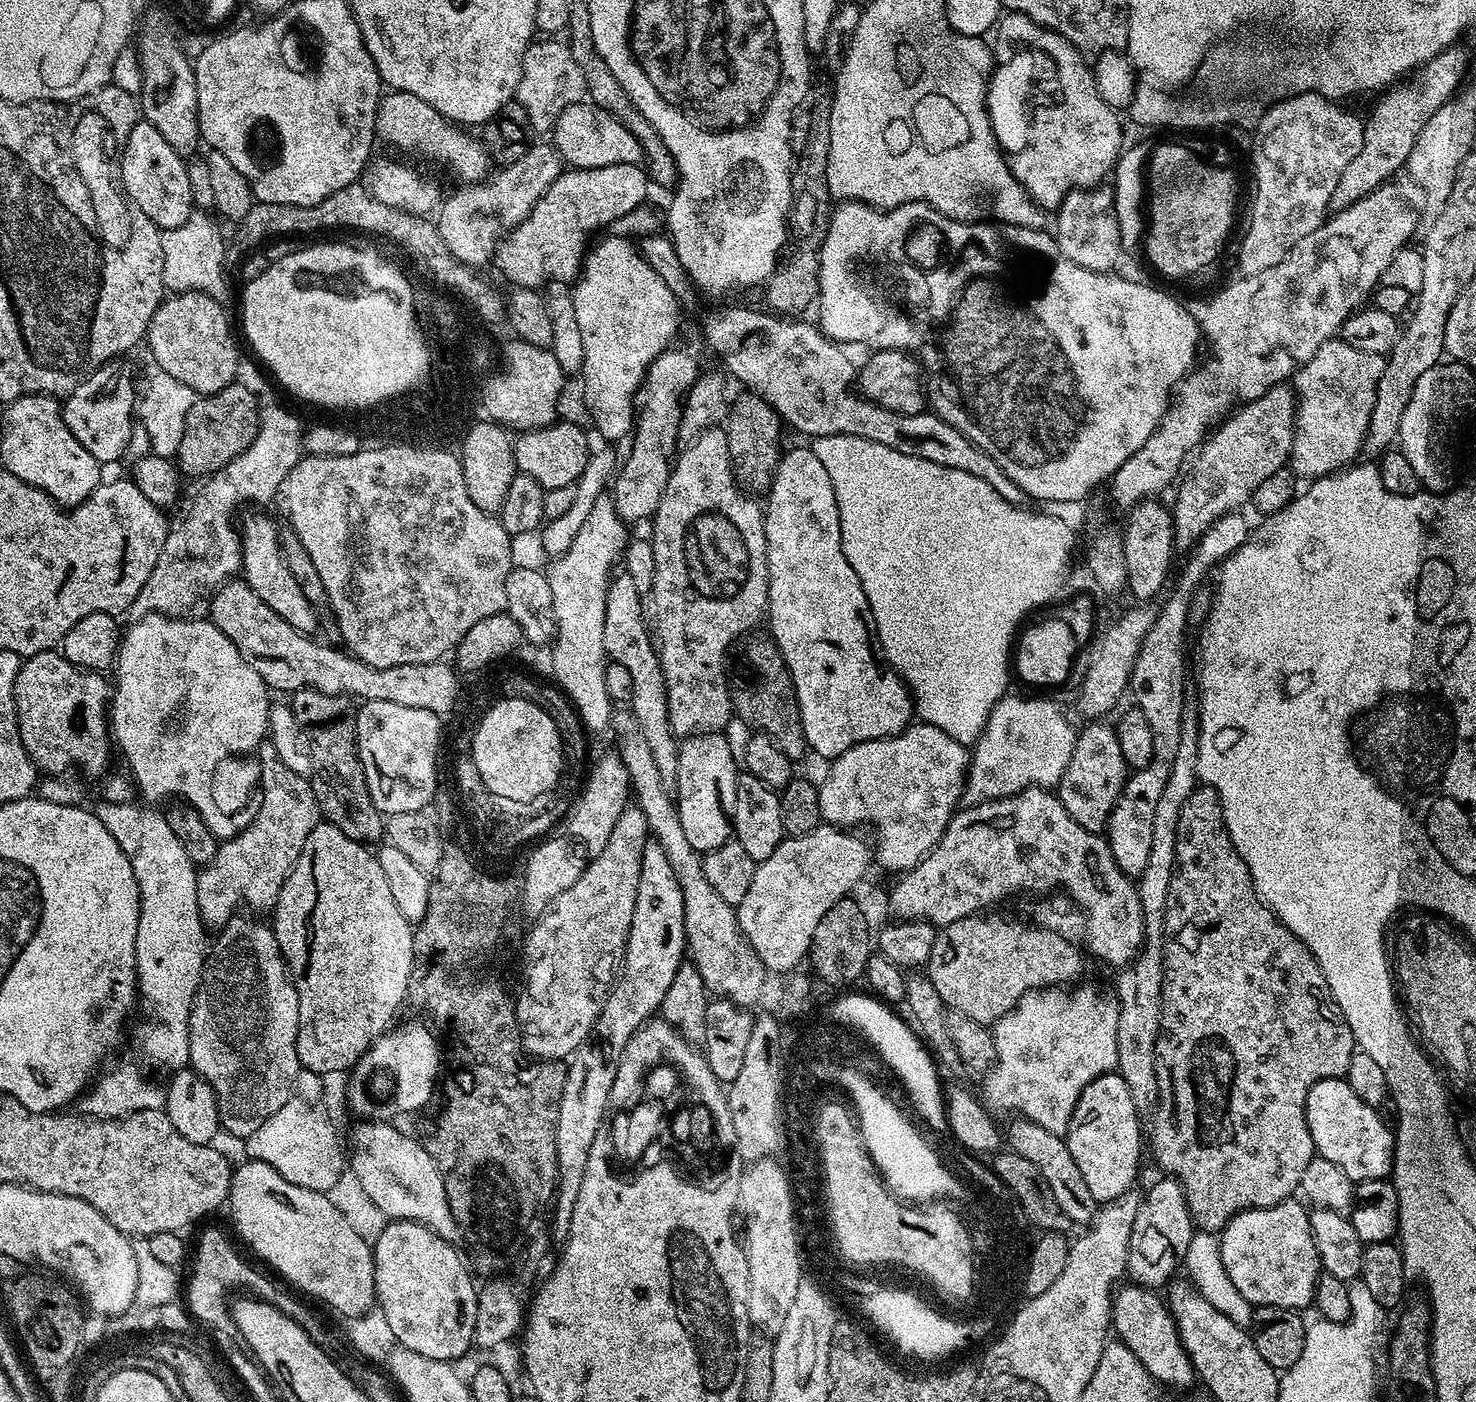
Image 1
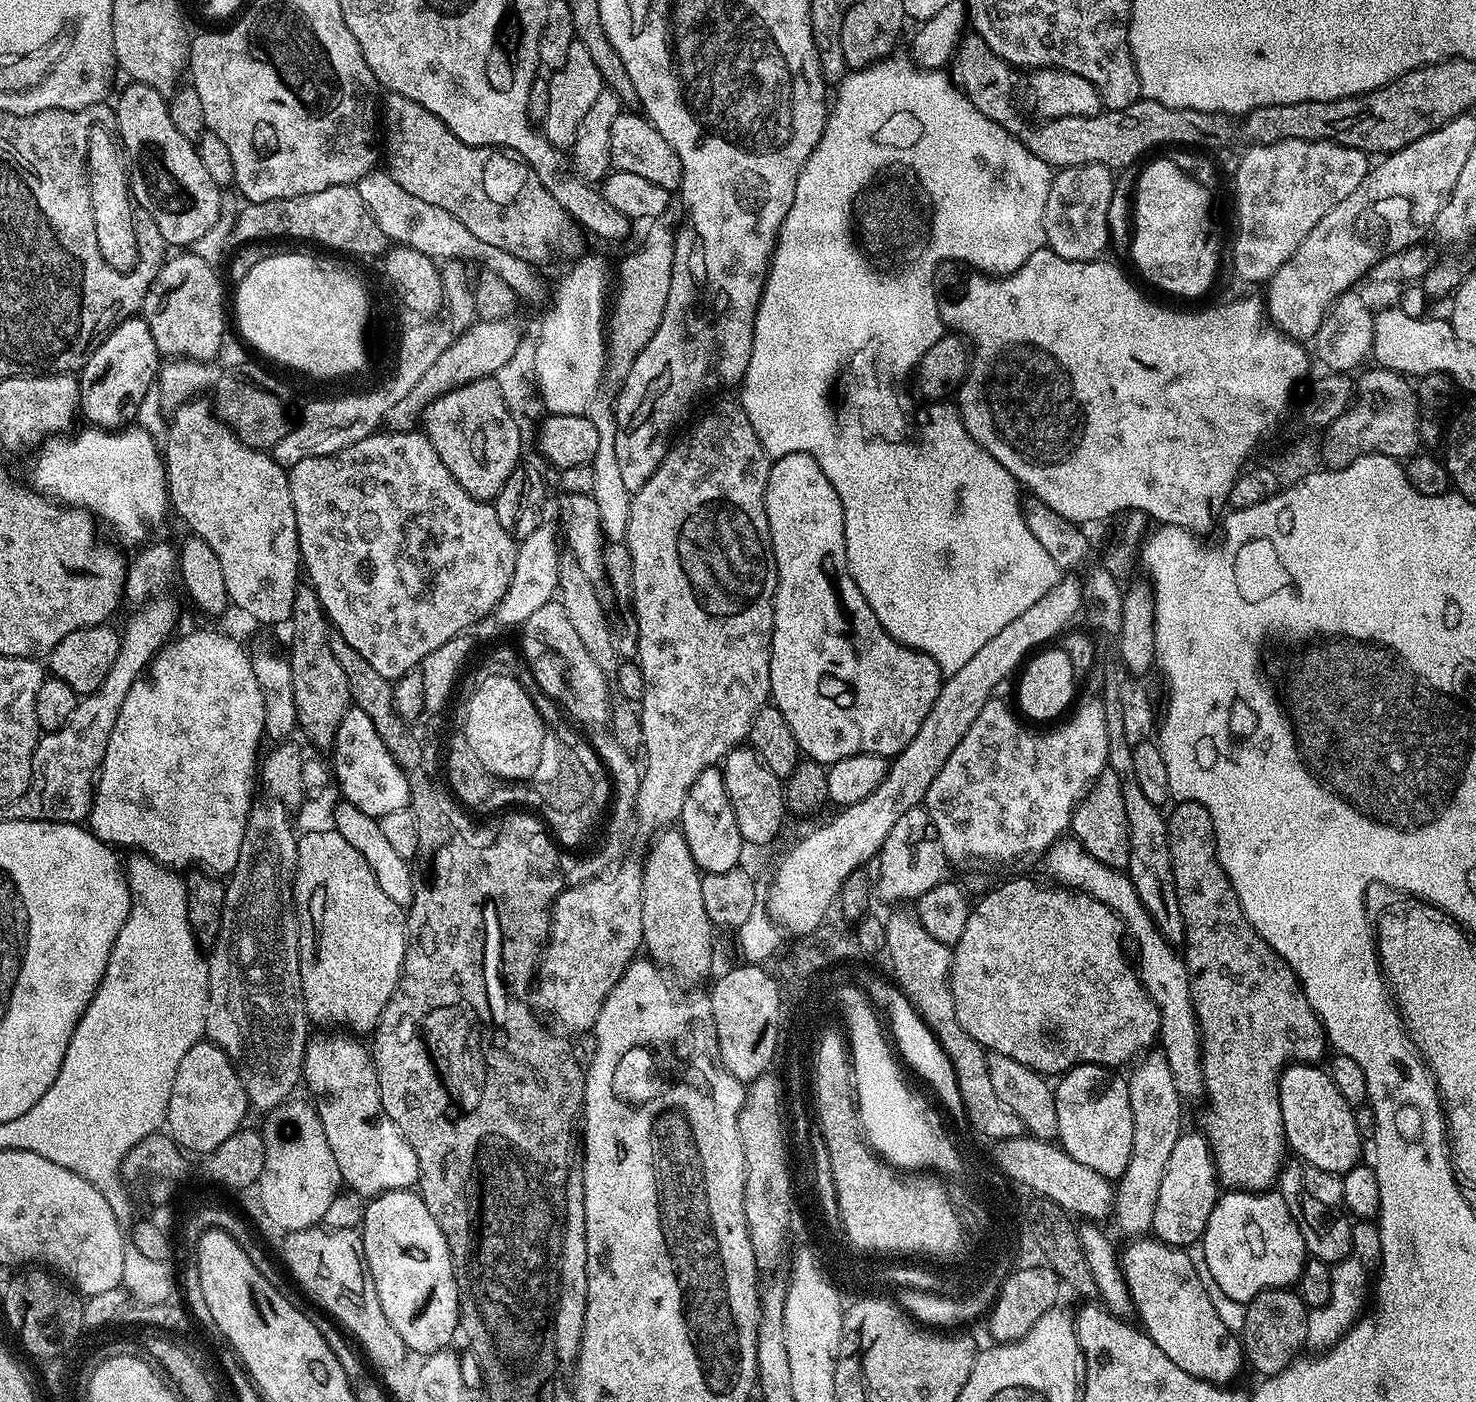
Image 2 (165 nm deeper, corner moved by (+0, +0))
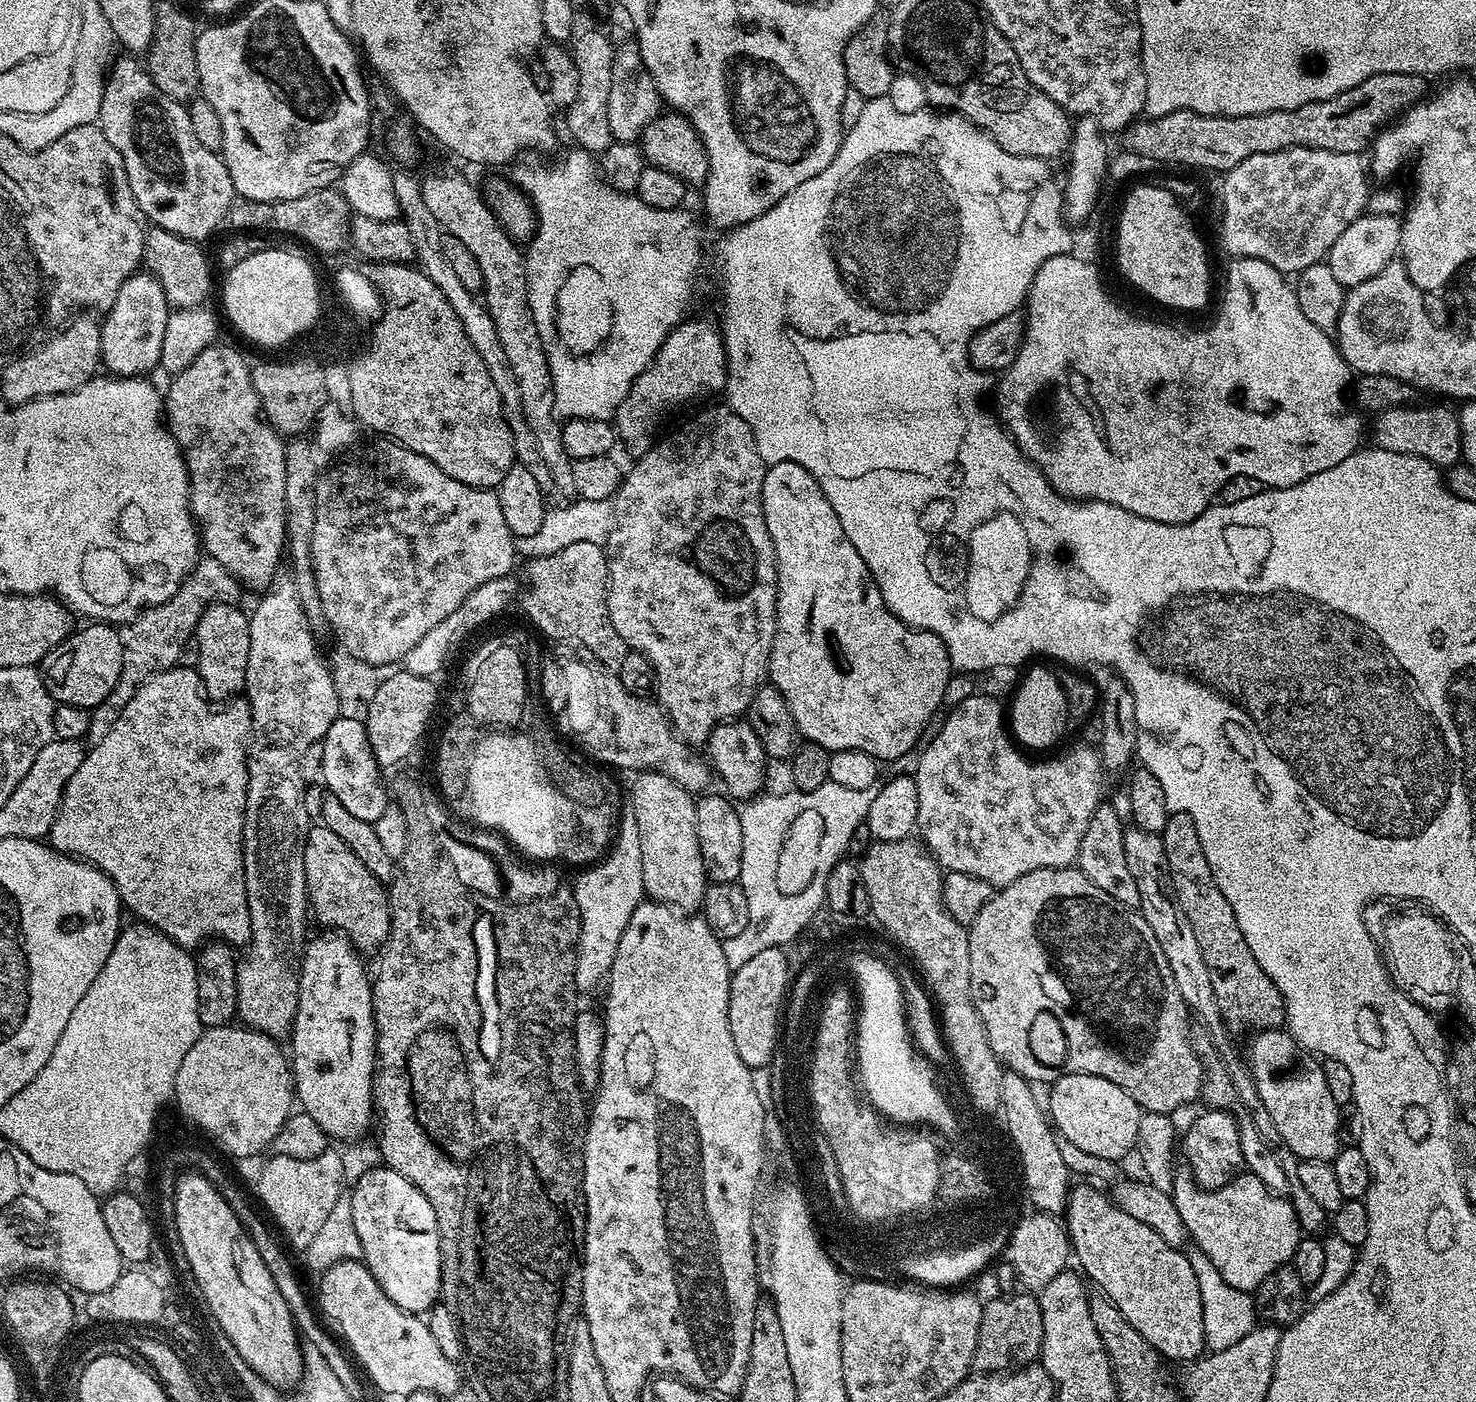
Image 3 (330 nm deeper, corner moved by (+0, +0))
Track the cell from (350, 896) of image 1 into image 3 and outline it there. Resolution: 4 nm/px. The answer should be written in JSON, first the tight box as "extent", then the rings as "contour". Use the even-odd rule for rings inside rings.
{"extent":[304,826,392,953],"contour":[[[312,826],[304,843],[304,869],[311,915],[325,929],[335,930],[352,941],[352,947],[375,953],[388,938],[392,915],[385,885],[362,862],[334,830]]]}

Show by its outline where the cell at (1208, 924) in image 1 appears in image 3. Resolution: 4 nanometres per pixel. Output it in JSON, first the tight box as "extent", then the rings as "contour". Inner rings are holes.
{"extent":[1162,812,1286,1034],"contour":[[[1188,812],[1171,813],[1162,835],[1166,862],[1170,862],[1172,892],[1182,914],[1186,914],[1186,922],[1190,922],[1190,930],[1194,930],[1206,970],[1210,970],[1210,983],[1214,986],[1220,1019],[1232,1034],[1280,1028],[1286,1020],[1282,994],[1278,986],[1274,986],[1270,974],[1258,966],[1258,958],[1250,954],[1250,946],[1246,946],[1246,938],[1242,938],[1238,918],[1234,918],[1234,910],[1230,910],[1226,894],[1218,890],[1218,882],[1214,882],[1214,874],[1210,874],[1210,862],[1206,862],[1202,842],[1198,842],[1198,830],[1194,830],[1194,818],[1190,818]]]}

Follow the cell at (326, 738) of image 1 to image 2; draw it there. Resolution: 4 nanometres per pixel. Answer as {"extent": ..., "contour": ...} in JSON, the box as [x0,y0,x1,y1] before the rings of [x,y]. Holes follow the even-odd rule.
{"extent":[290,582,352,750],"contour":[[[301,582],[296,586],[294,610],[290,621],[291,628],[292,656],[290,655],[290,663],[292,665],[294,706],[296,707],[298,728],[301,733],[304,731],[312,739],[314,747],[328,750],[336,741],[336,731],[338,726],[342,726],[342,718],[352,704],[352,699],[350,698],[350,686],[346,686],[346,674],[343,672],[341,664],[338,663],[338,658],[334,658],[334,650],[330,650],[330,625],[324,614],[324,607],[316,591],[307,582]]]}

